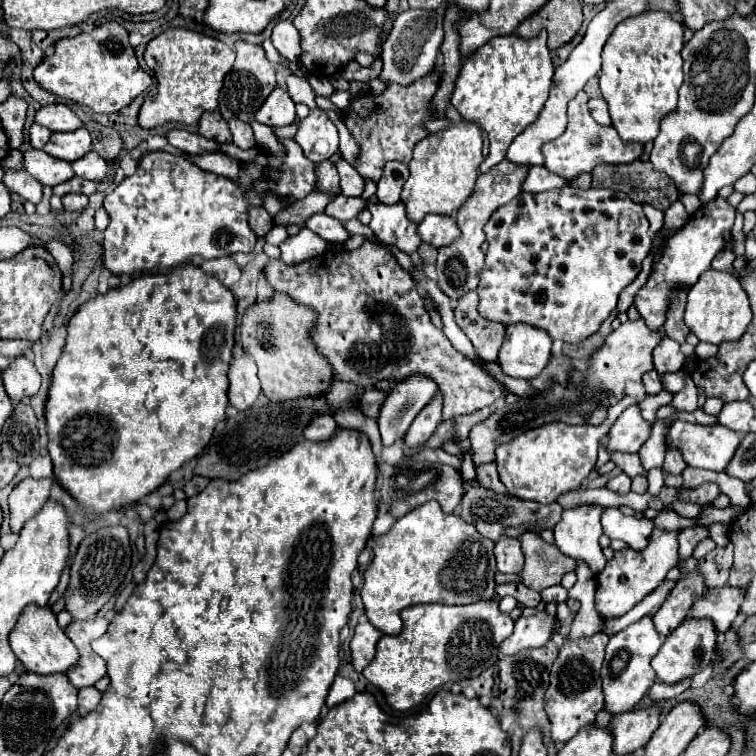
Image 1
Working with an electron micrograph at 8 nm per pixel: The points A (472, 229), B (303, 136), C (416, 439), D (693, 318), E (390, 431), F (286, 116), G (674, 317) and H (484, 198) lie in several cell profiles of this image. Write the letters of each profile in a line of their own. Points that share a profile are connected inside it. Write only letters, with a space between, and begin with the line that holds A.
A H
B
C
D
E
F
G

